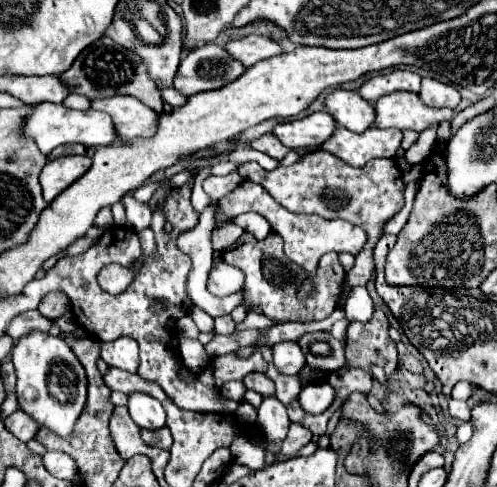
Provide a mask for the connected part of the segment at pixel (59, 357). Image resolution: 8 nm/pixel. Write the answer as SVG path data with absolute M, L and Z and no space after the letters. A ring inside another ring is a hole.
M33 330L15 342L11 358L17 374L19 406L55 434L71 434L87 400L87 376L71 346L59 336Z

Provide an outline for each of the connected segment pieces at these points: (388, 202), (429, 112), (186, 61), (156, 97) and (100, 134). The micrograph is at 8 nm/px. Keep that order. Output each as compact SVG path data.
M315 150L313 154L305 154L301 156L301 160L297 160L293 166L277 166L275 170L267 172L263 170L257 162L245 162L239 166L239 176L245 180L253 180L257 184L263 184L269 194L287 210L291 212L303 212L303 214L317 214L321 218L341 218L347 220L355 226L361 226L367 232L367 248L369 248L369 256L373 256L373 248L377 244L377 240L381 238L381 230L383 226L403 208L403 174L397 166L395 160L371 160L367 162L363 168L353 168L347 162L343 162L341 158L333 156L327 150Z
M395 92L387 98L379 98L375 108L375 126L415 132L421 132L433 124L441 124L443 120L451 120L455 114L451 108L429 108L417 94L411 92Z
M205 44L197 50L191 50L179 64L175 74L175 90L185 96L199 94L205 90L217 90L245 72L245 66L227 54L221 44Z
M103 36L97 42L93 42L91 46L87 46L79 54L79 58L73 62L73 66L61 74L61 78L63 78L63 82L67 82L67 86L71 86L73 94L83 94L89 100L111 98L111 96L135 96L145 106L157 110L159 114L163 112L161 92L159 92L155 80L149 76L143 60L135 52L115 44L107 36Z
M35 104L33 114L27 118L25 126L23 126L23 134L27 138L33 138L35 144L39 146L39 150L43 152L43 156L49 156L51 150L55 150L61 144L85 144L85 146L109 146L115 142L121 142L115 124L111 120L109 114L105 112L97 112L97 110L69 110L63 104Z

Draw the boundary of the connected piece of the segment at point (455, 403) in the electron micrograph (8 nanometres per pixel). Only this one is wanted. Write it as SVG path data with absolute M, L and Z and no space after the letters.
M449 400L449 414L451 414L451 418L455 418L455 420L463 420L463 422L467 422L469 418L471 418L471 408L467 406L467 402L461 402L461 400Z

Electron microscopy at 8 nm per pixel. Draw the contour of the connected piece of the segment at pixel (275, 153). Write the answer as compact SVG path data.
M265 134L265 136L257 138L257 140L253 140L253 142L251 142L251 148L255 148L255 150L259 150L259 152L271 156L271 158L275 158L277 162L281 162L287 155L287 152L289 152L289 148L285 148L285 146L277 140L275 134Z

